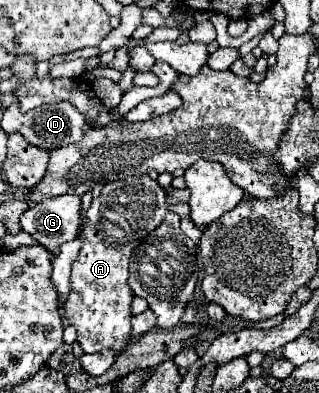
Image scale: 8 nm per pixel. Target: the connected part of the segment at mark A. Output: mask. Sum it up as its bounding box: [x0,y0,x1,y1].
[66,176,166,352]

